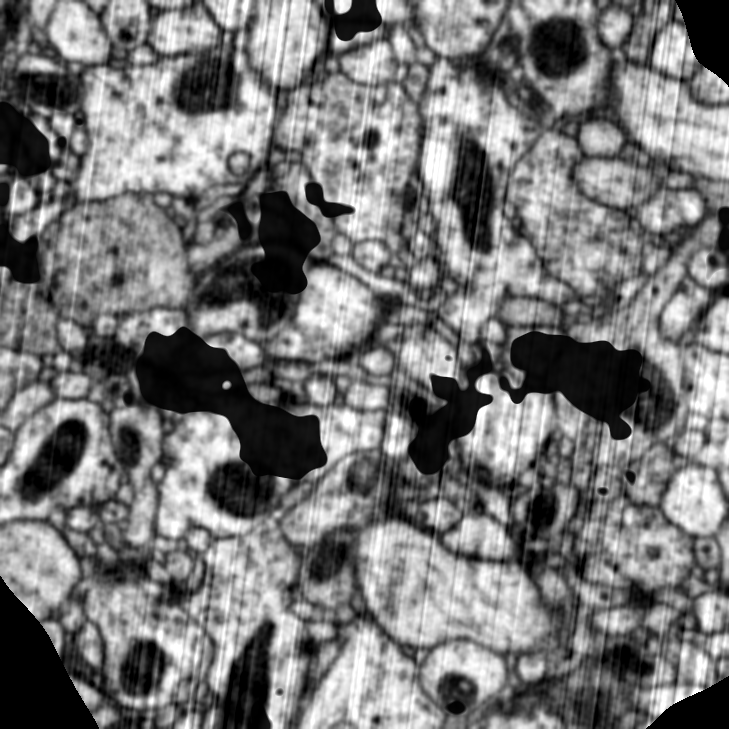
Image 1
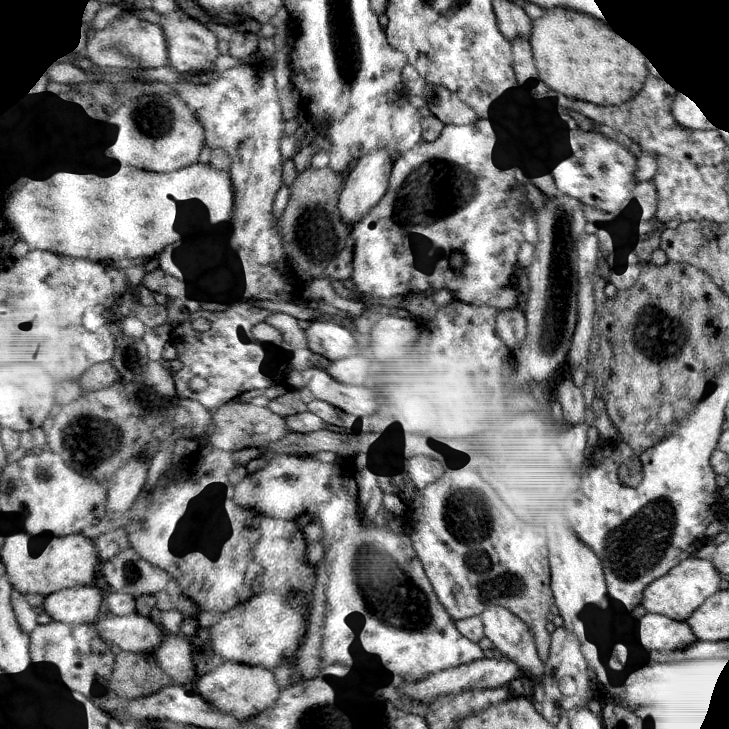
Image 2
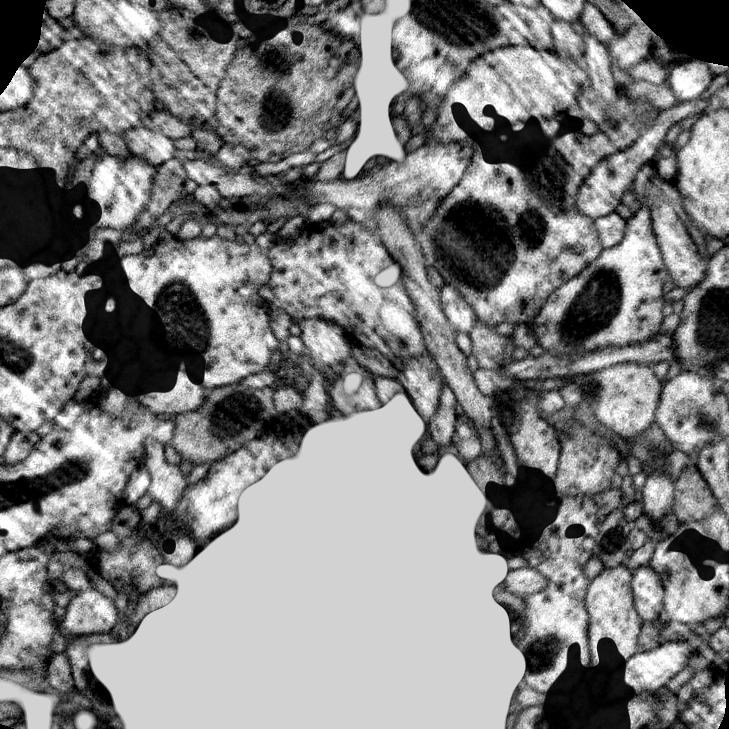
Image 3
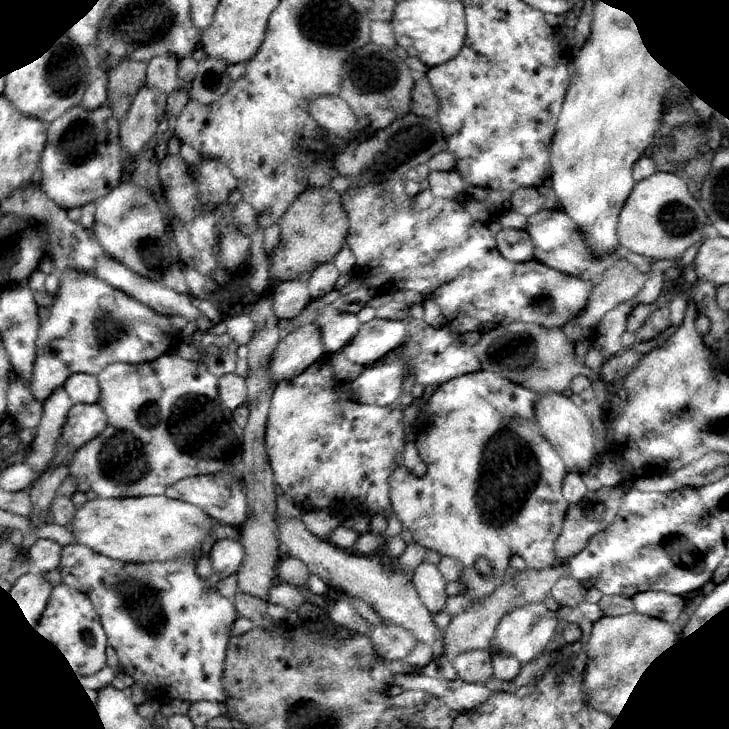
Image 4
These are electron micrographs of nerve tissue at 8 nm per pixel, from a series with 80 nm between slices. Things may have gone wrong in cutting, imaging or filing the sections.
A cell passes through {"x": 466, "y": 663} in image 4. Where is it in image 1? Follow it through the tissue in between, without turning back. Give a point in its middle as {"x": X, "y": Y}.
{"x": 23, "y": 403}

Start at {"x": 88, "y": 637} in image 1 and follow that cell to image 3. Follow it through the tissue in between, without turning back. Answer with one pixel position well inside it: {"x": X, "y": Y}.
{"x": 1, "y": 286}

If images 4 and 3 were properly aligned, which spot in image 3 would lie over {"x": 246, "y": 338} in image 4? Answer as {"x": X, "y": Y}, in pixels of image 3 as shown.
{"x": 477, "y": 375}

